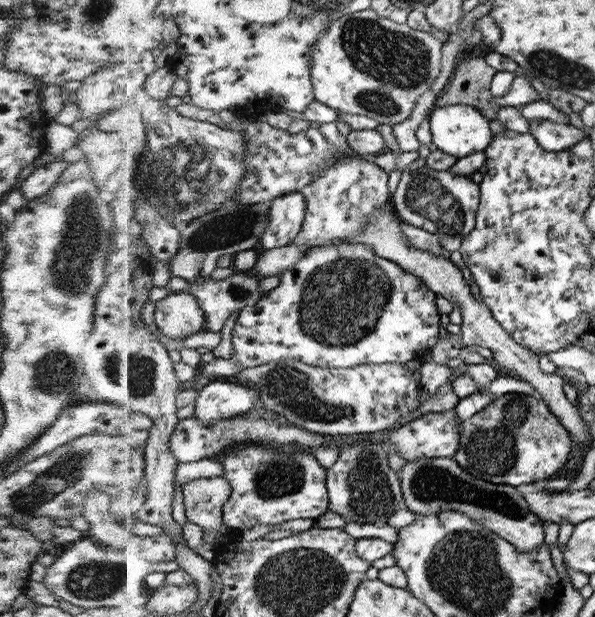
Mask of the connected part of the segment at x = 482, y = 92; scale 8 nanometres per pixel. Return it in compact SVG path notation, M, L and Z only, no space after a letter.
M483 57L470 59L455 66L452 78L436 98L436 107L451 104L472 105L493 121L497 110L495 98L490 92L492 77L498 72Z

